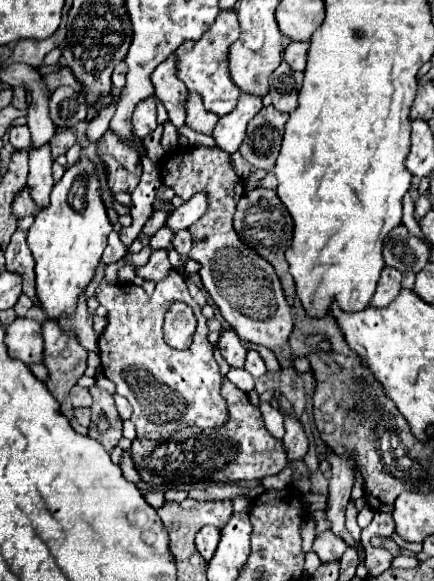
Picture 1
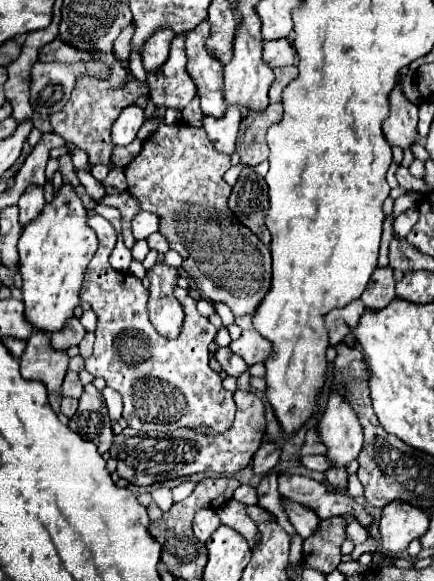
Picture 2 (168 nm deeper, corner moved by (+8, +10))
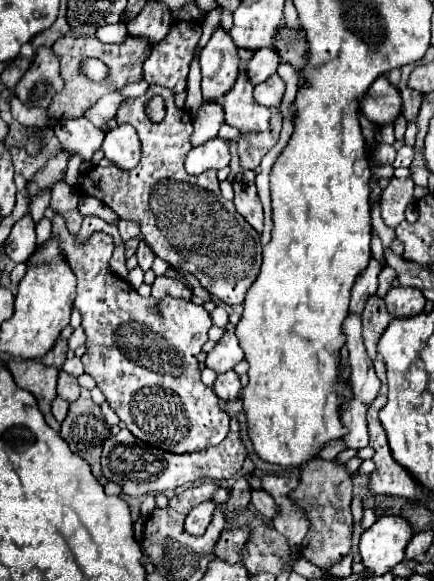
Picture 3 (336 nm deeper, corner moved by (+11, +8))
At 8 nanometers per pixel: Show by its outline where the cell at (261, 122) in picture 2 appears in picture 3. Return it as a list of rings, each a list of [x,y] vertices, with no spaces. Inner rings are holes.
[[[275,112],[271,116],[271,126],[265,132],[253,134],[253,136],[241,136],[237,146],[239,146],[239,160],[245,170],[255,170],[261,164],[261,158],[277,144],[279,132],[281,132],[281,114]]]

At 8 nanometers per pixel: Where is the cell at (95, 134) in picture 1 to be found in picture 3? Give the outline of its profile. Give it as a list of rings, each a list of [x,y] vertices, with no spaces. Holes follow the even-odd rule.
[[[41,190],[41,192],[31,200],[30,214],[36,224],[44,217],[44,212],[49,207],[50,200],[51,190]]]

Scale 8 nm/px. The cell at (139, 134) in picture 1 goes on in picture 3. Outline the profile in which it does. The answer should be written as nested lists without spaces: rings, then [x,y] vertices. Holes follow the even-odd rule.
[[[119,124],[115,130],[107,132],[101,150],[103,150],[105,158],[111,160],[113,166],[117,166],[119,170],[135,168],[141,158],[137,132],[133,132],[133,128],[129,128],[129,124]]]

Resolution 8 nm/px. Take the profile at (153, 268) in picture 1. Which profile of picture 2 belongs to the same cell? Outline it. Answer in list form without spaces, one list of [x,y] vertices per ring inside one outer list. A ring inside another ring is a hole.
[[[158,262],[146,272],[146,276],[150,280],[150,322],[164,338],[178,338],[184,324],[184,308],[172,294],[178,270]]]

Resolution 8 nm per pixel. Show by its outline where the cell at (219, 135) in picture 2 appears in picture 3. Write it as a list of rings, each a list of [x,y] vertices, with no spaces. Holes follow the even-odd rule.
[[[209,140],[209,144],[203,144],[201,148],[193,148],[185,158],[185,170],[193,176],[205,172],[205,170],[221,170],[229,164],[229,140]]]

